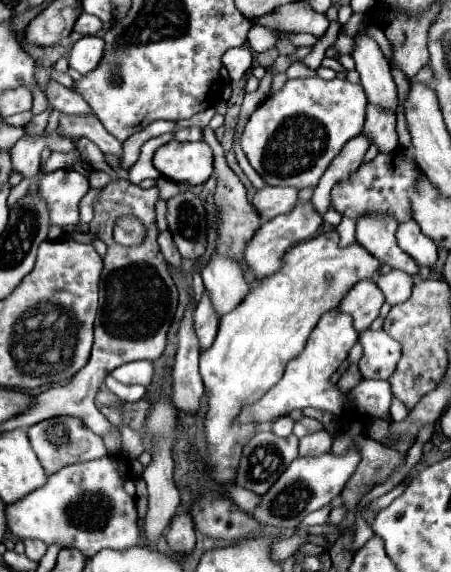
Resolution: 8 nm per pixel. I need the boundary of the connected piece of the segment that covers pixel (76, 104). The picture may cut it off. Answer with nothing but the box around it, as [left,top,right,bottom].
[44,80,90,114]

